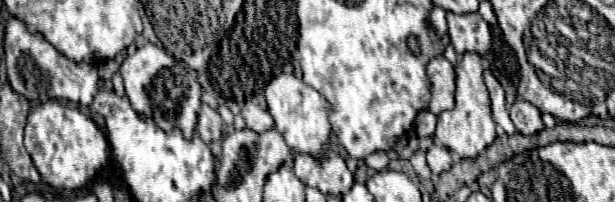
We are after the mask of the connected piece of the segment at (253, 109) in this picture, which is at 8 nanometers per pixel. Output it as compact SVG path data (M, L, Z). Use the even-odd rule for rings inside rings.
M248 100L244 106L242 106L242 118L246 120L246 126L250 128L250 130L254 130L254 132L266 132L266 130L270 130L272 126L274 126L274 120L272 120L272 116L268 114L268 112L264 112L264 110L260 110L260 106L256 104L256 102L252 102L252 100Z

